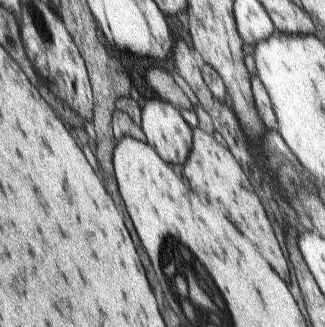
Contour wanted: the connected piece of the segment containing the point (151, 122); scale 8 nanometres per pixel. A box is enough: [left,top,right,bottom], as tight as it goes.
[143,99,191,165]

